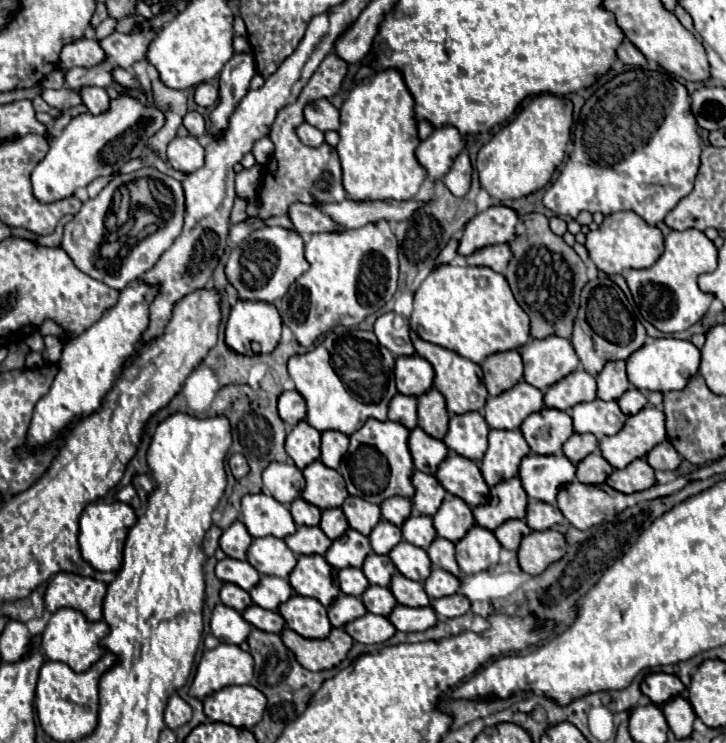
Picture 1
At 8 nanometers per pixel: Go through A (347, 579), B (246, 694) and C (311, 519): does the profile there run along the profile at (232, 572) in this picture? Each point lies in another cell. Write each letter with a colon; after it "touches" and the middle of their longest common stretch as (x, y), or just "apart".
A: apart
B: apart
C: apart

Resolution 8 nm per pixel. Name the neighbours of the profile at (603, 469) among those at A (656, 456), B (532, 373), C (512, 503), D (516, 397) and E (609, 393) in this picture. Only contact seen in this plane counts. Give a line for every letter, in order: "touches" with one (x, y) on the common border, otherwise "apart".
A: apart
B: apart
C: apart
D: apart
E: apart

